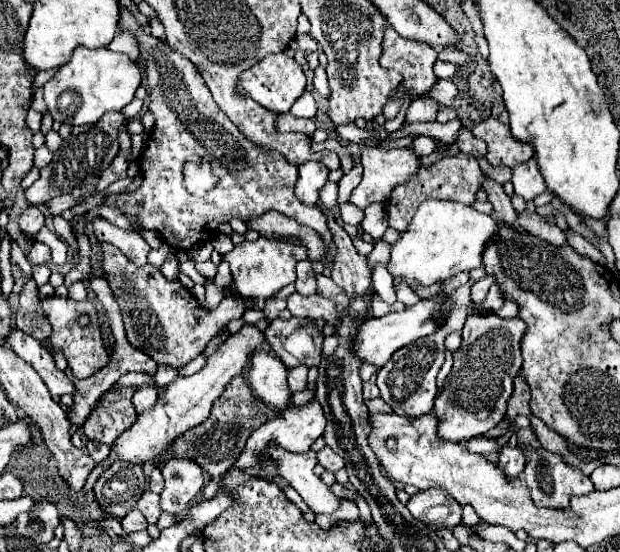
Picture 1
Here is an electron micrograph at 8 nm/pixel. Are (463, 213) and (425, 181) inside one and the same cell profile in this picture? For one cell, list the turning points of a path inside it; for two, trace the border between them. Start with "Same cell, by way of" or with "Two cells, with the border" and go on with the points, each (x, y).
Two cells, with the border (403, 233), (408, 229), (418, 206), (421, 206), (429, 199), (453, 200), (473, 205)

